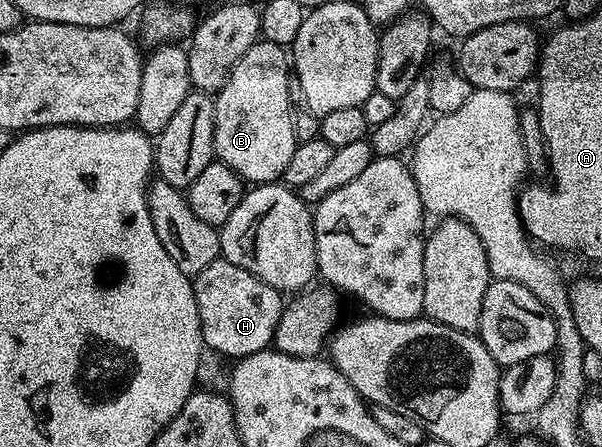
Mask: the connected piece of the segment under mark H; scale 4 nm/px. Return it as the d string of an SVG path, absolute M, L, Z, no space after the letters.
M221 256L208 264L204 272L193 275L192 281L207 351L215 350L218 354L227 354L230 360L237 360L267 349L273 343L284 305L283 295L276 288Z

